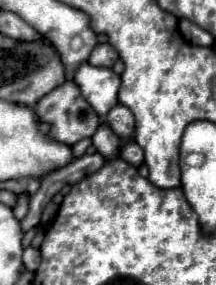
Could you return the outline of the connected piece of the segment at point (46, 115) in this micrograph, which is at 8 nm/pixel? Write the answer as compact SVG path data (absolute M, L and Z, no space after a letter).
M66 81L60 87L56 87L52 93L44 95L38 105L34 105L36 117L40 123L48 123L50 125L50 137L56 139L58 143L64 145L74 145L80 139L92 137L96 133L96 129L100 127L100 117L96 115L96 111L88 105L88 101L80 95L80 89L74 85L74 81Z

